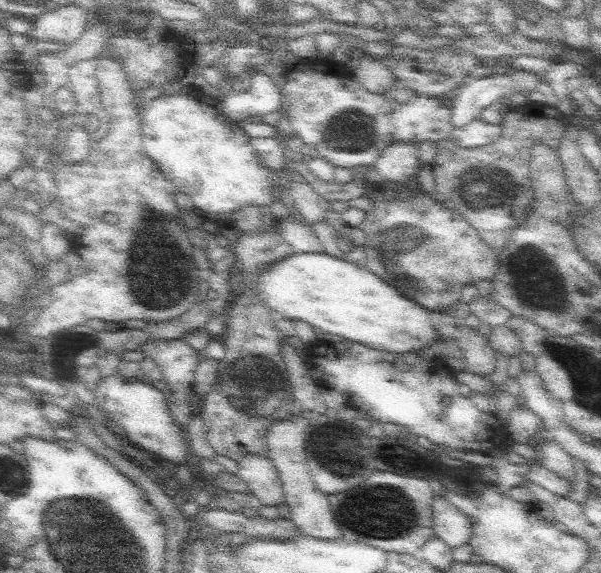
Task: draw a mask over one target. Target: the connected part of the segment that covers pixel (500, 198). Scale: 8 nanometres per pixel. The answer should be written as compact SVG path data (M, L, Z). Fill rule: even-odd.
M529 101L519 107L509 109L504 114L500 123L501 135L493 143L472 149L462 149L454 139L438 142L438 153L430 165L436 184L435 197L463 215L479 232L481 239L499 253L511 241L515 228L524 222L523 219L529 217L534 207L535 194L530 177L530 159L534 145L540 141L543 145L558 150L563 134L568 128L568 120L569 116L556 106L550 107L547 103L538 104Z

